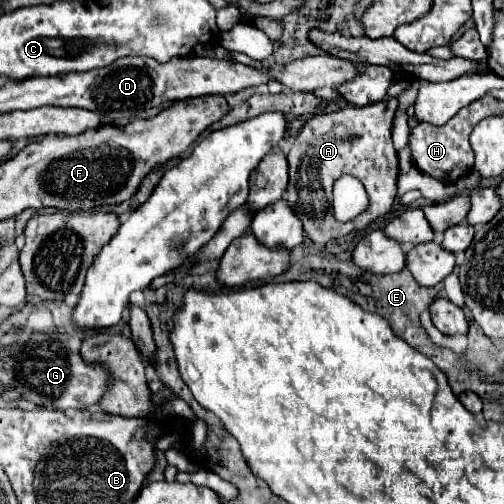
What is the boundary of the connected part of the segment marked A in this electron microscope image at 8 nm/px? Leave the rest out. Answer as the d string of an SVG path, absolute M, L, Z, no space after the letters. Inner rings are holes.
M387 97L367 107L345 107L335 113L317 113L303 125L287 155L287 203L295 209L295 213L299 213L303 229L313 243L325 245L347 233L363 231L377 217L391 211L397 197L399 173L398 155L392 143L393 118L397 107L397 98ZM345 173L357 177L365 185L369 207L359 213L359 217L341 223L335 221L331 213L331 193L333 183Z

